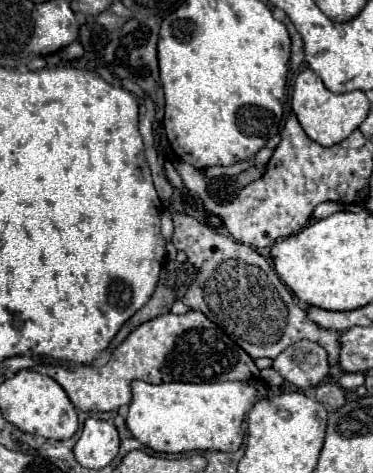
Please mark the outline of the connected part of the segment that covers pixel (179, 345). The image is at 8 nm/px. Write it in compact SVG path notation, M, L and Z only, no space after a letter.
M188 311L184 315L164 313L158 315L140 327L136 327L114 351L112 359L102 365L36 365L30 370L46 373L54 381L60 383L60 387L66 391L70 401L80 411L116 411L120 405L130 403L130 383L134 379L146 381L146 383L168 383L168 381L182 381L182 383L218 383L218 381L248 381L258 377L258 367L254 365L254 359L236 345L216 323L212 323L202 311Z

